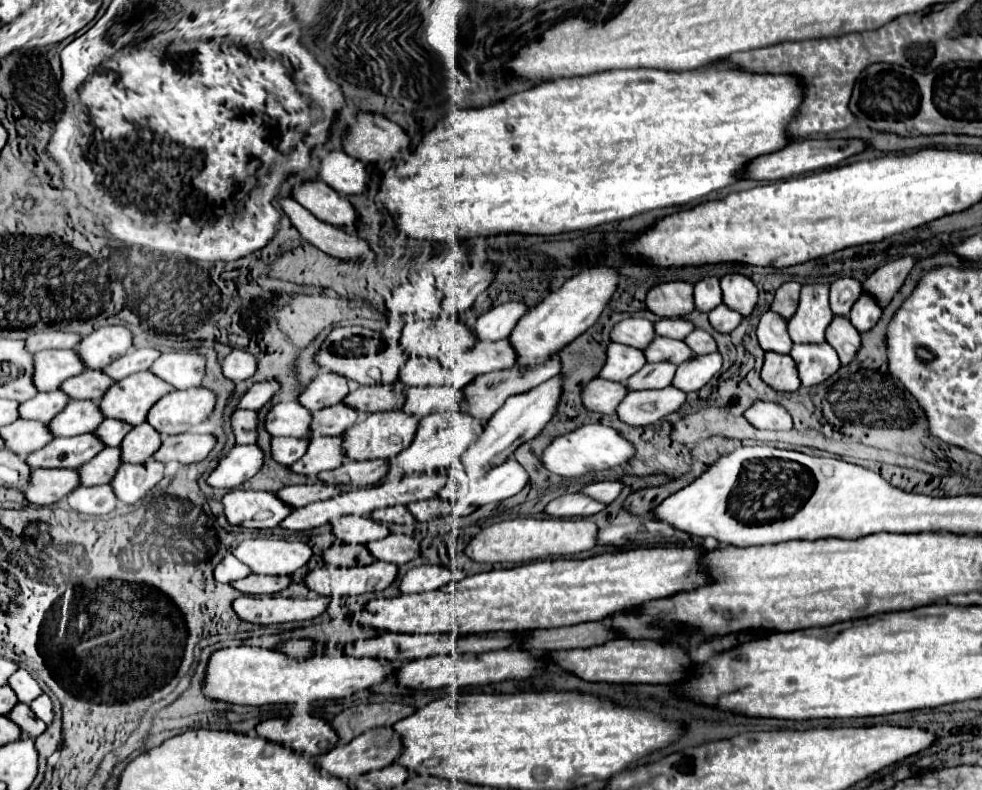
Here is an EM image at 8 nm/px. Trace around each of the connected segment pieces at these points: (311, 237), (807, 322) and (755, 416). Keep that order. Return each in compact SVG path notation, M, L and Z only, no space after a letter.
M281 197L279 205L283 213L291 219L295 229L301 233L301 237L327 255L339 257L339 259L359 259L361 257L361 239L355 235L345 233L343 229L337 229L325 221L319 221L309 213L303 205L299 205L291 197Z
M807 283L801 289L799 309L789 319L793 343L825 343L825 331L833 321L829 305L829 285Z
M757 401L753 407L747 409L745 419L757 429L771 429L771 431L789 431L793 427L791 415L785 407L771 403L771 401Z

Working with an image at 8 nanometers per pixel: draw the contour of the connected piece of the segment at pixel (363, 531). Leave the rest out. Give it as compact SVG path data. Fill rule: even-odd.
M345 515L345 517L335 519L333 533L343 543L361 543L361 545L389 535L385 525L381 525L369 517L357 517L357 515Z

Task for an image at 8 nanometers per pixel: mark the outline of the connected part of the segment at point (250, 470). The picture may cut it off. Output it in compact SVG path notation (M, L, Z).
M235 445L207 477L211 487L235 489L243 481L251 479L263 465L263 453L257 445Z

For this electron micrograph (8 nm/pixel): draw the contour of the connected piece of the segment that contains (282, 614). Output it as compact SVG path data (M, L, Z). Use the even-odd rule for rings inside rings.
M241 595L233 601L233 611L239 619L259 625L307 621L321 615L329 605L329 597L313 595L309 599L285 599L285 597L251 597Z

